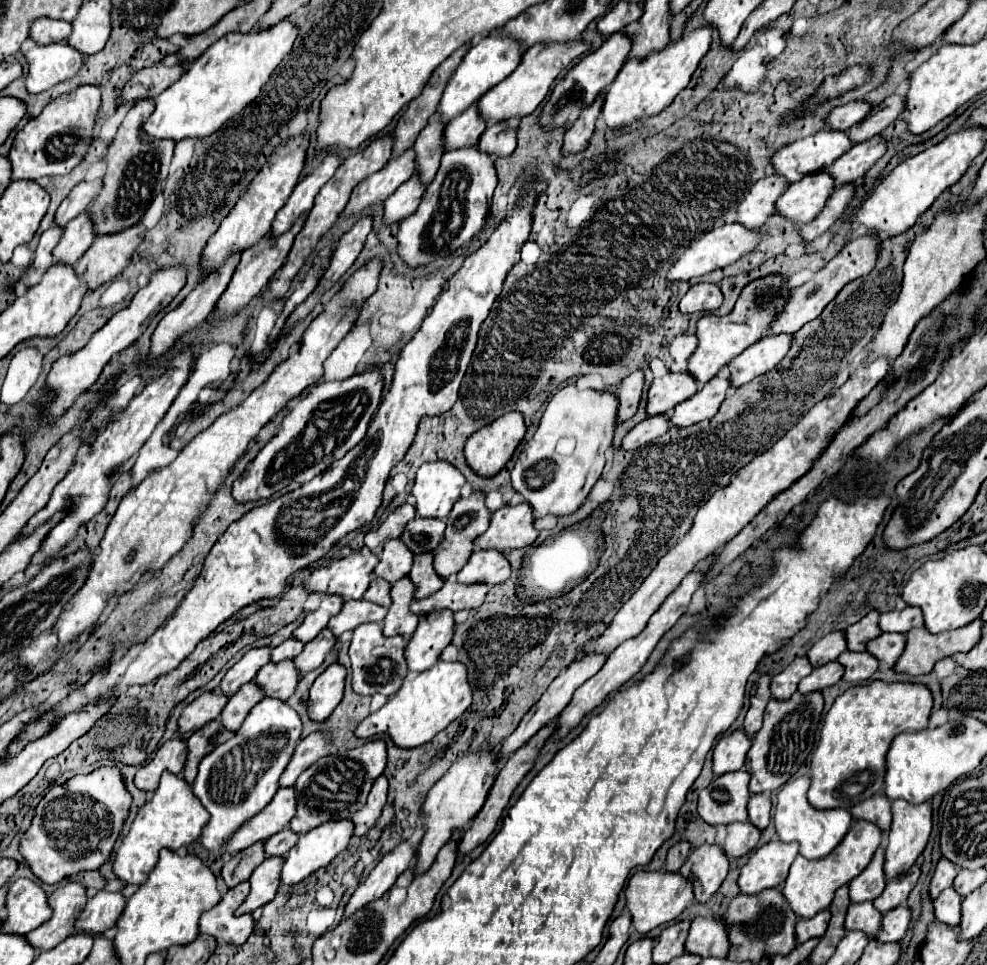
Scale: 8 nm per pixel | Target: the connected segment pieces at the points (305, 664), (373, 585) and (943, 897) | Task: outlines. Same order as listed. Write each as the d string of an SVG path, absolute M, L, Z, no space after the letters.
M324 628L324 630L322 630L312 642L308 642L306 648L294 658L298 670L300 670L302 674L306 674L306 672L318 668L318 666L324 662L324 656L332 650L334 644L336 644L334 634L330 634L330 630Z
M372 578L370 582L370 588L366 590L364 594L364 600L370 600L374 604L380 604L380 606L390 606L392 604L392 598L390 598L390 582L386 582L384 578Z
M950 886L946 888L936 900L934 900L934 912L936 912L936 918L944 924L958 924L958 918L960 918L960 910L962 910L962 898L960 894Z

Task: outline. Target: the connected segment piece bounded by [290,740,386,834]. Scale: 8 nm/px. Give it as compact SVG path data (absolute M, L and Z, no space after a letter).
M372 740L352 750L340 748L338 752L324 756L314 766L310 766L304 774L300 774L294 786L298 808L296 808L296 816L290 822L290 828L298 834L306 834L314 826L320 826L322 822L352 818L366 804L368 792L374 780L384 772L384 768L386 768L384 740Z

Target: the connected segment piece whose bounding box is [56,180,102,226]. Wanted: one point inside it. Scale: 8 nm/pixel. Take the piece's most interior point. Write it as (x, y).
(82, 194)

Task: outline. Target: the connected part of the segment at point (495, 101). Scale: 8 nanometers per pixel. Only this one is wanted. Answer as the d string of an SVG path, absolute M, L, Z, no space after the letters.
M582 42L554 44L554 46L552 44L532 46L530 50L526 50L522 54L518 68L478 100L480 118L486 122L486 126L492 126L498 122L508 122L510 118L522 118L522 116L532 114L536 110L536 106L544 100L544 96L548 94L554 78L562 72L562 68L566 68L576 56L584 54L586 50L588 50L588 46Z

